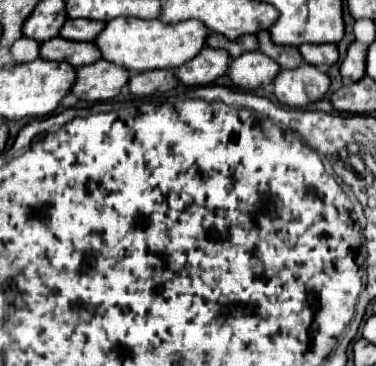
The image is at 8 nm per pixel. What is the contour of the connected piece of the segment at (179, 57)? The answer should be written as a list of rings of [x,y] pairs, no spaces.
[[[118,18],[110,20],[106,28],[96,38],[96,46],[102,52],[102,58],[126,68],[132,74],[158,70],[158,68],[180,68],[192,60],[200,48],[206,46],[208,28],[200,20],[186,20],[178,24],[162,24],[160,20],[142,20],[142,18]]]

